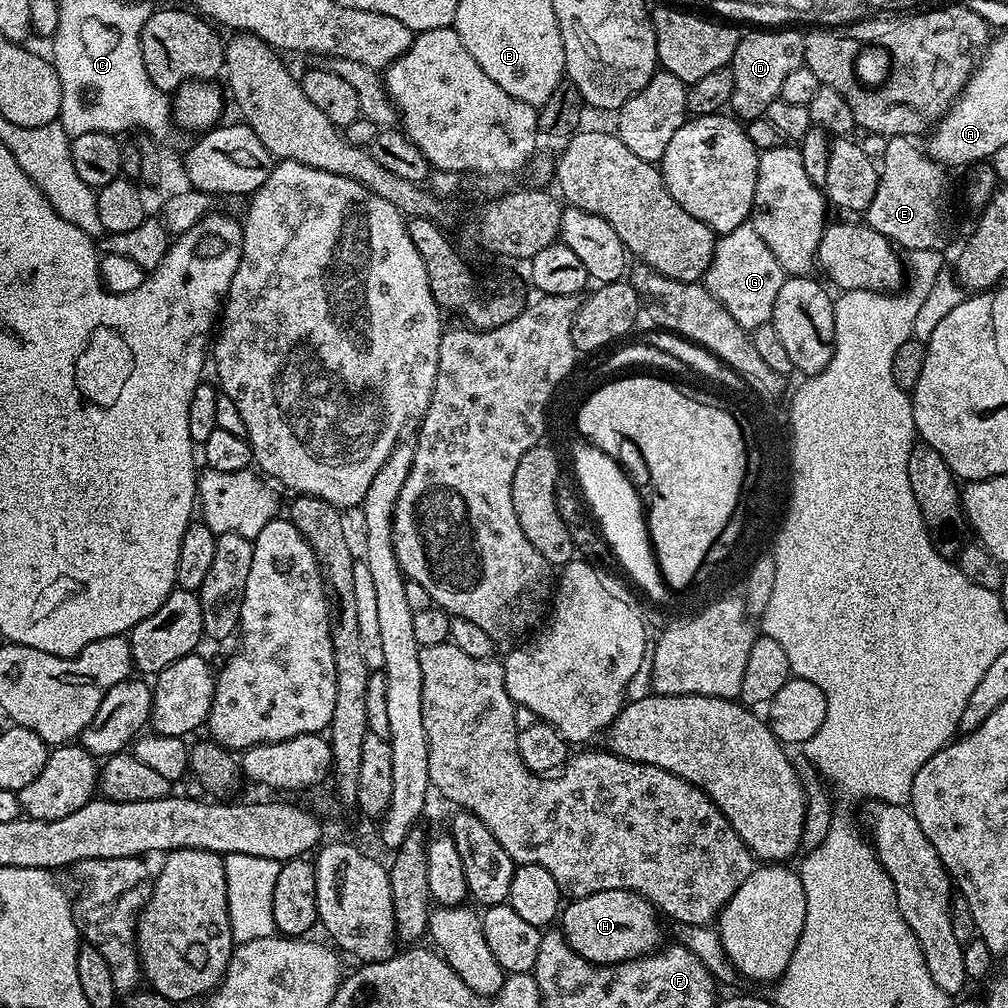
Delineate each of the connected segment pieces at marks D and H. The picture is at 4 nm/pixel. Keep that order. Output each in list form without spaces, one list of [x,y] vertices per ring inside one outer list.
[[[792,26],[754,31],[758,32],[745,31],[741,35],[738,50],[734,50],[734,58],[730,65],[734,74],[734,94],[730,108],[744,122],[761,119],[766,106],[778,99],[782,90],[782,81],[793,70],[804,67],[803,31],[795,32]]]
[[[602,890],[598,894],[573,899],[571,903],[572,905],[562,912],[564,939],[578,955],[589,960],[591,964],[628,964],[636,962],[639,956],[647,957],[657,951],[659,944],[656,943],[660,940],[661,917],[645,896],[626,890]]]

